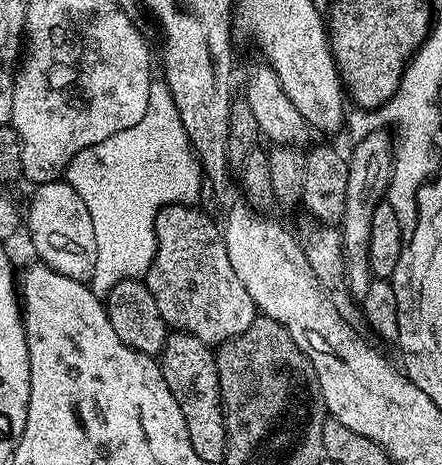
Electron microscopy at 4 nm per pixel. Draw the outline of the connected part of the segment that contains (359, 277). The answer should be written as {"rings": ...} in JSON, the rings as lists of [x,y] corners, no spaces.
{"rings":[[[386,130],[370,132],[364,139],[353,145],[354,153],[349,153],[348,194],[345,212],[340,221],[342,233],[342,253],[346,259],[346,281],[348,290],[355,298],[370,292],[370,243],[372,242],[372,216],[376,206],[383,203],[393,177],[393,162],[396,148],[390,145],[391,133]]]}

